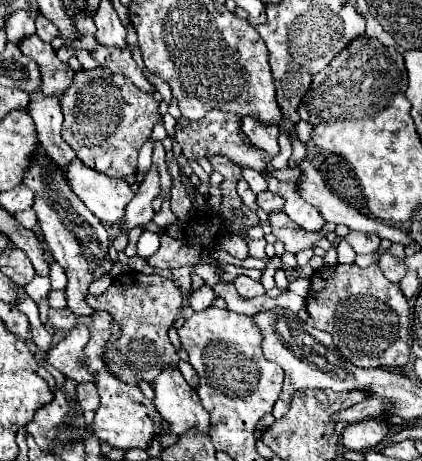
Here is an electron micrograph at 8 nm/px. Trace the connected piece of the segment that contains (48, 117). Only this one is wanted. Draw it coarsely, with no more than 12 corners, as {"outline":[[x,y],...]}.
{"outline":[[30,96],[28,112],[36,122],[40,146],[56,166],[76,158],[62,140],[58,98]]}

